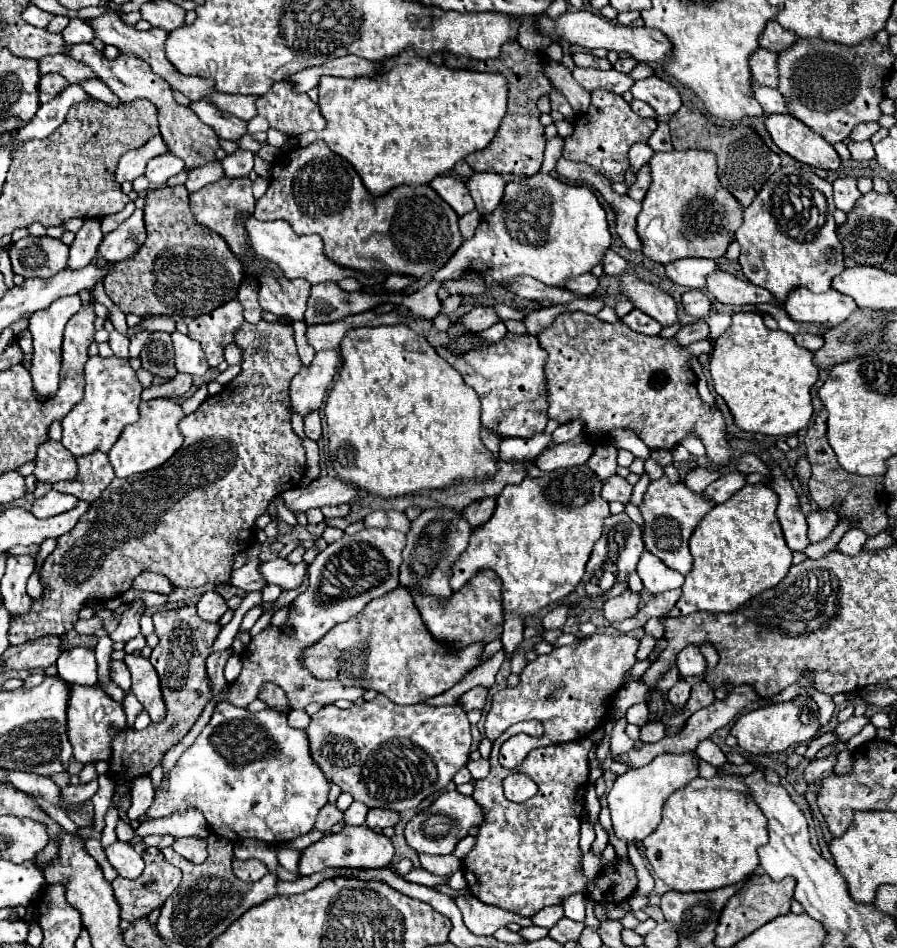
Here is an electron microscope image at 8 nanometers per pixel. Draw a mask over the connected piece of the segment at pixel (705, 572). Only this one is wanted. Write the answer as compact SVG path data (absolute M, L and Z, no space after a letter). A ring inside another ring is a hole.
M745 484L735 496L703 516L689 540L693 568L685 576L681 598L667 616L733 612L785 578L791 566L791 550L775 516L777 502L777 494L767 484Z

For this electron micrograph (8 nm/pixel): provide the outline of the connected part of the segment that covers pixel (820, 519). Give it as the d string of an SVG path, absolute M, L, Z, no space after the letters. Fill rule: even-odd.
M827 508L827 510L815 510L807 516L807 524L809 524L809 540L815 544L815 542L821 542L825 540L831 530L837 526L839 522L839 516L837 516L837 510L835 508Z

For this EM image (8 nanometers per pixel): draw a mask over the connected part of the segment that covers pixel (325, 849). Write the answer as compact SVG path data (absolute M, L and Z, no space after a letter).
M345 826L341 832L327 834L325 838L321 838L319 842L311 844L309 848L305 848L301 852L299 874L309 876L313 872L321 872L325 868L337 868L337 866L345 866L345 868L383 868L383 866L391 864L393 852L395 852L393 844L387 836L377 834L367 826Z

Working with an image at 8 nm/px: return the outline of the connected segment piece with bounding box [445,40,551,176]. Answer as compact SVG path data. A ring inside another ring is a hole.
M509 40L501 46L501 54L489 60L473 60L465 56L453 56L445 52L445 66L449 68L469 68L477 72L499 72L509 80L509 108L497 130L495 138L485 150L473 152L465 158L465 162L477 172L497 172L497 174L515 174L515 176L533 176L543 162L545 152L545 128L539 122L537 100L543 94L551 92L551 82L543 72L543 60L547 56L543 52L529 52L521 48L517 40Z

